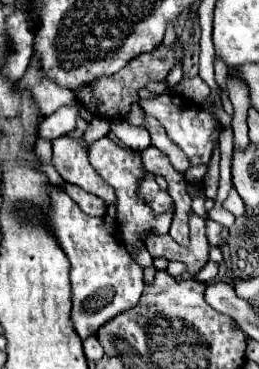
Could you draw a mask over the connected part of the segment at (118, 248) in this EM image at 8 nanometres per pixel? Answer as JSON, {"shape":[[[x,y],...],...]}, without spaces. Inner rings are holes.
{"shape":[[[51,186],[49,196],[53,208],[43,214],[49,228],[53,228],[61,248],[71,260],[71,288],[73,288],[73,324],[81,340],[97,334],[97,330],[113,320],[123,310],[131,310],[143,292],[143,268],[127,252],[119,226],[111,216],[91,218],[63,194],[61,188]]]}

